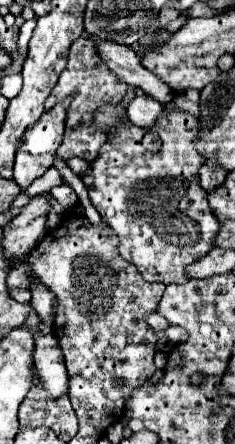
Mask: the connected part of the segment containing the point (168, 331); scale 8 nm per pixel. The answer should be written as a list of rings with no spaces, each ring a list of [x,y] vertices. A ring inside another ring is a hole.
[[[169,326],[163,330],[163,334],[169,338],[171,344],[177,344],[177,342],[183,342],[187,338],[187,332],[183,328],[177,328],[177,326]]]

